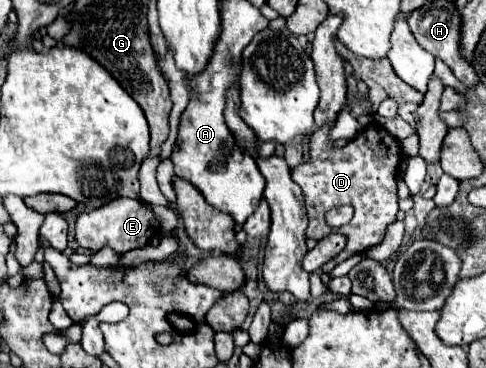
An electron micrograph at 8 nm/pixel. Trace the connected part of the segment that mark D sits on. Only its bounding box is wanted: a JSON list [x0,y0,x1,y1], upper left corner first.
[291,122,403,274]

